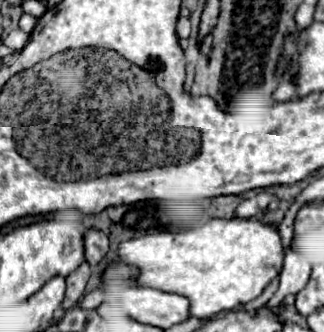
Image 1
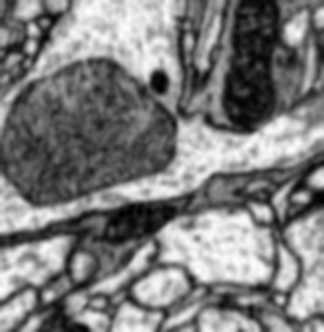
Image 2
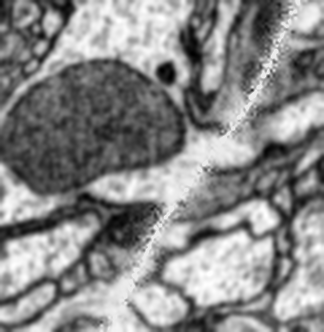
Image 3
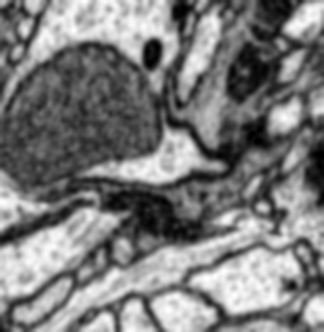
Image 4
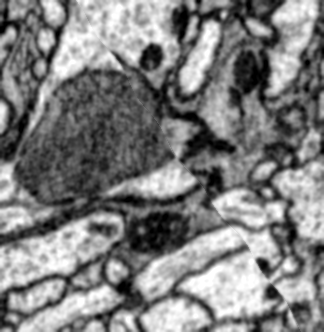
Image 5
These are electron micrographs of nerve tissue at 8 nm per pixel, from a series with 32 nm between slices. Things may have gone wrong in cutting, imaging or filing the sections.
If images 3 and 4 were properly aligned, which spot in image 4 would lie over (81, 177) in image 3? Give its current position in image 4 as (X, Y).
(75, 169)

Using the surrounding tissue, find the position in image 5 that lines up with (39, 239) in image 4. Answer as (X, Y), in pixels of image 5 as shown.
(29, 245)

